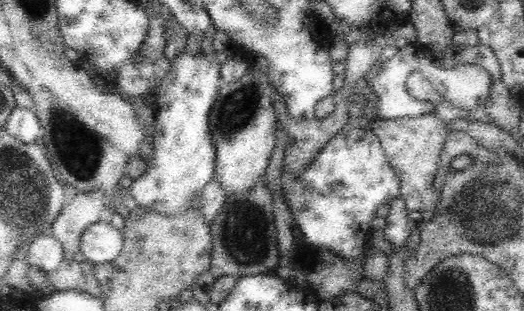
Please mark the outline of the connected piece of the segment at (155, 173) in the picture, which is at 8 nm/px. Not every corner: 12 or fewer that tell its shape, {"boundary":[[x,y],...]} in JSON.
{"boundary":[[180,53],[155,89],[140,208],[190,208],[216,171],[224,54]]}

